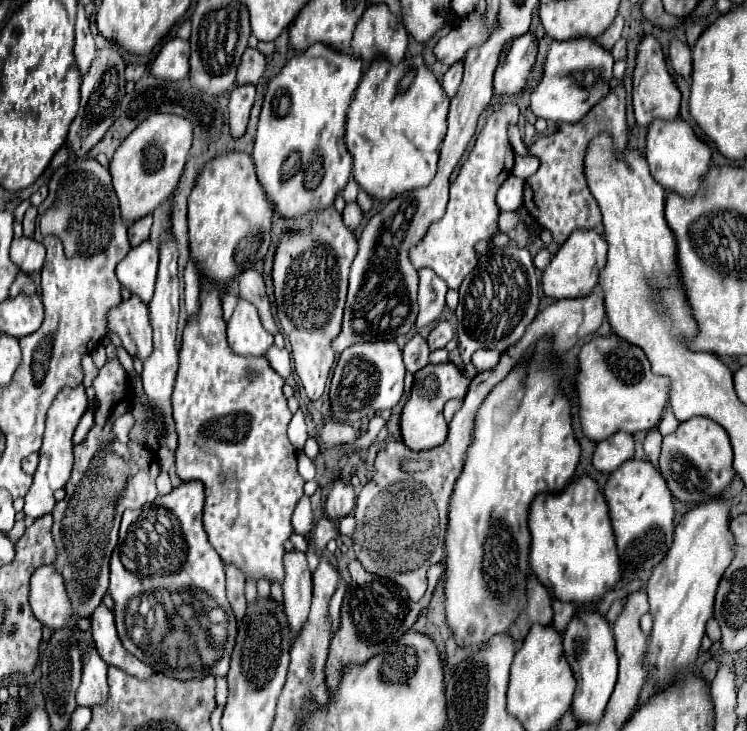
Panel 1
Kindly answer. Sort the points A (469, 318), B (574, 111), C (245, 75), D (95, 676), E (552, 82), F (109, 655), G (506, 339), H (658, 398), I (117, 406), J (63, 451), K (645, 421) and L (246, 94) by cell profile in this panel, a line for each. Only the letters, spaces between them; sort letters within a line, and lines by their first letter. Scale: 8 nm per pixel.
A G
B E
C
D
F
H K
I
J
L

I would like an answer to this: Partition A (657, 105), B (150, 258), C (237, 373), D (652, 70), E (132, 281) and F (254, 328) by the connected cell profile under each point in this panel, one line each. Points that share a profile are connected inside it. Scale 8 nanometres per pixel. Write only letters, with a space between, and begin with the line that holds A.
A D
B E
C
F

